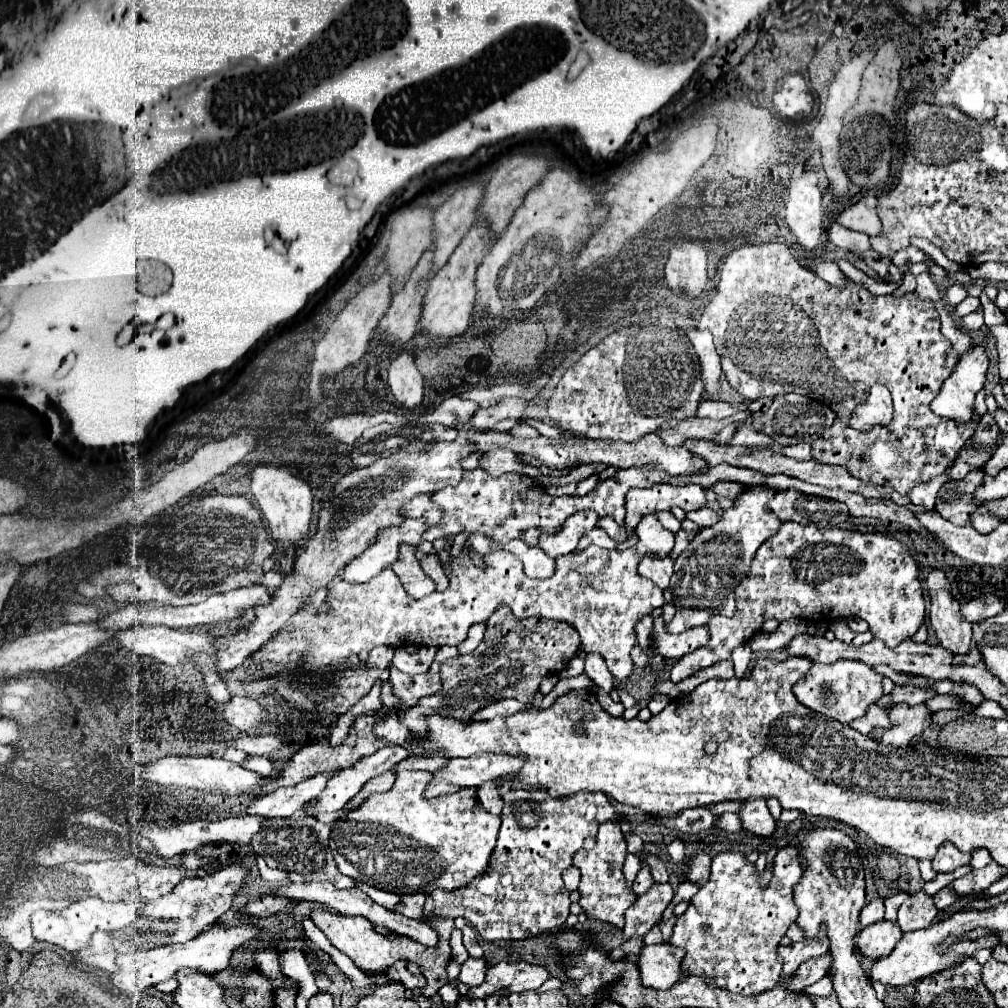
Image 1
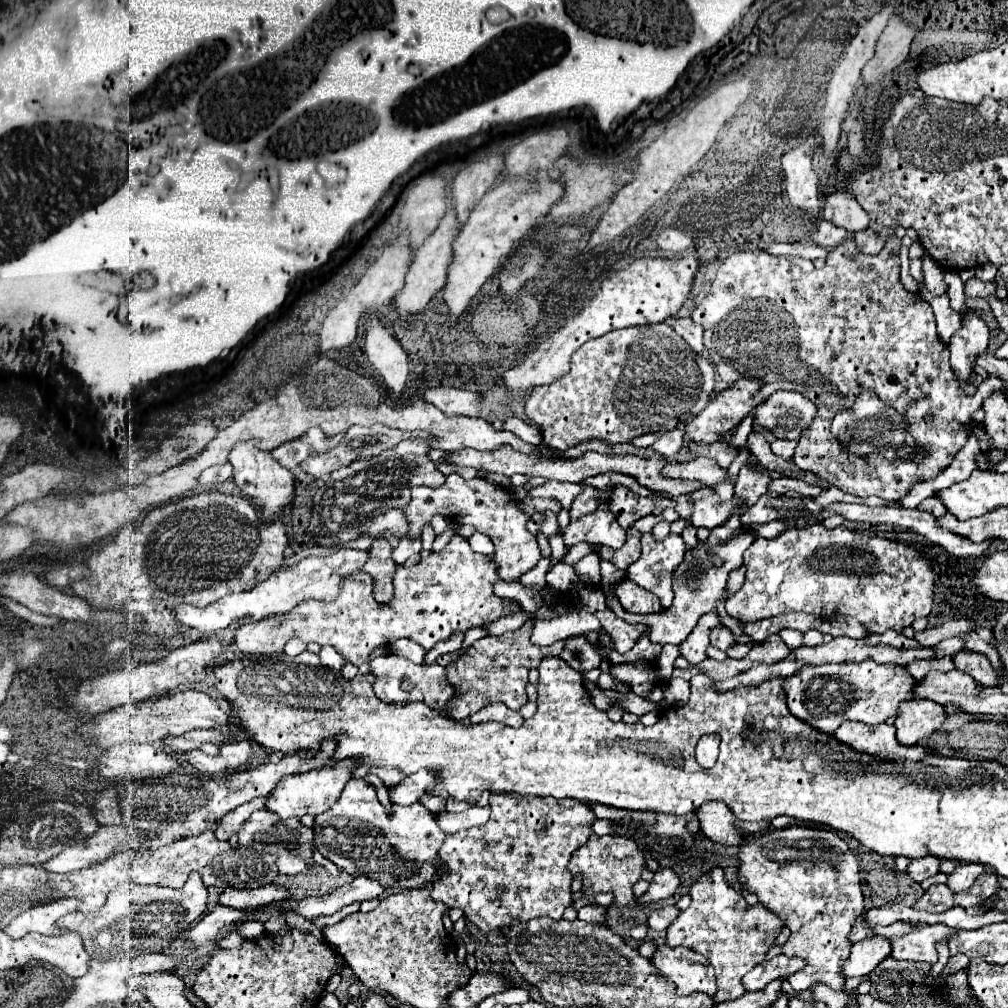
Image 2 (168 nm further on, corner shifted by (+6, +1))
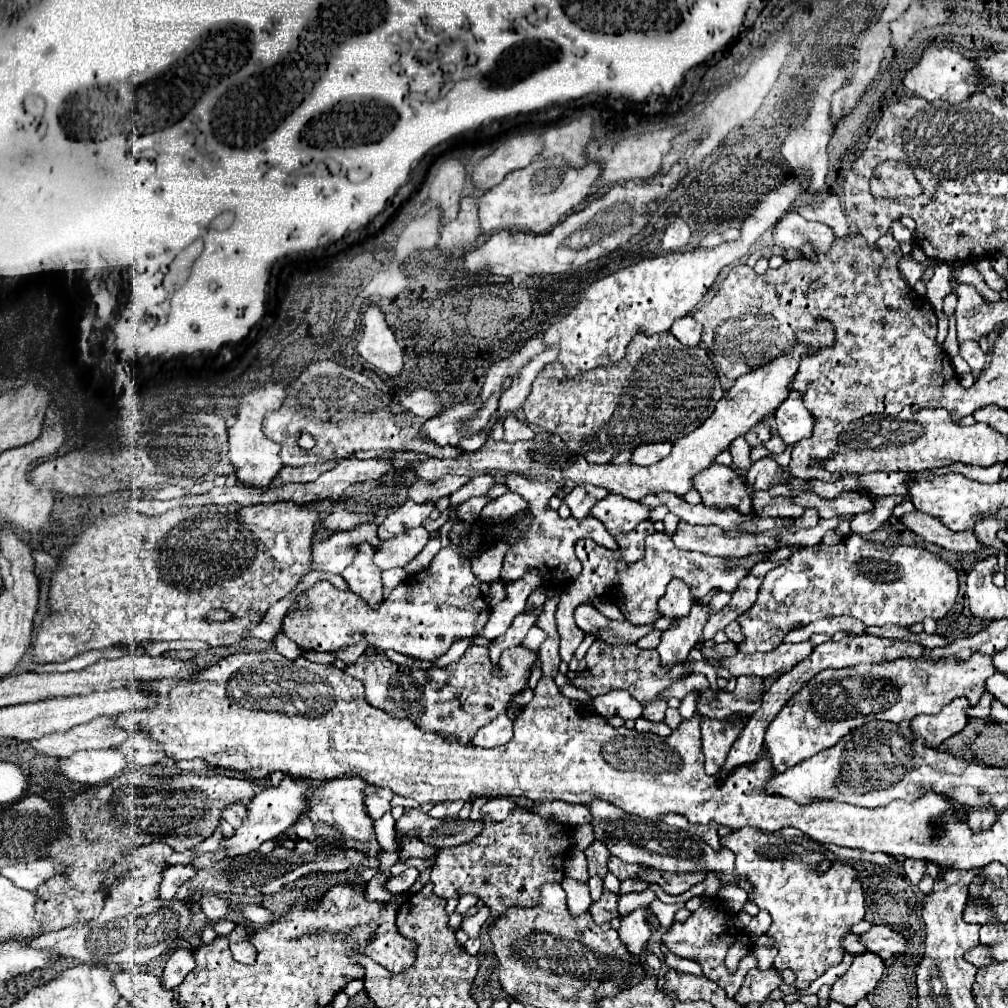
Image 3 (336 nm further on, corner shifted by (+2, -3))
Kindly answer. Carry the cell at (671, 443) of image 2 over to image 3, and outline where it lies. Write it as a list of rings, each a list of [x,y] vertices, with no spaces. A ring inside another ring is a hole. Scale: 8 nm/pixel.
[[[658,442],[658,444],[642,444],[634,450],[632,462],[640,464],[640,466],[650,466],[656,464],[660,460],[664,460],[668,454],[672,452],[672,444],[670,442]]]

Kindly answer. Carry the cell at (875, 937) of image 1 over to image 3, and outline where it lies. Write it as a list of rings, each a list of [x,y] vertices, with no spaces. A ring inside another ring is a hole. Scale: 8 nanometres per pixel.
[[[862,952],[854,958],[852,966],[842,974],[832,990],[830,996],[836,1002],[842,1002],[846,1006],[854,1006],[860,998],[870,994],[876,988],[876,982],[884,974],[884,962],[874,952]]]

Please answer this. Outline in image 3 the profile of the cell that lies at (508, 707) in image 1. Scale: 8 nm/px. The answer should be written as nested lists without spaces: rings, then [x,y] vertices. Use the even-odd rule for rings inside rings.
[[[502,714],[498,718],[494,718],[492,722],[488,722],[486,726],[482,726],[474,734],[472,744],[482,746],[482,748],[496,748],[500,744],[506,744],[512,738],[512,732],[514,732],[512,720],[506,714]]]

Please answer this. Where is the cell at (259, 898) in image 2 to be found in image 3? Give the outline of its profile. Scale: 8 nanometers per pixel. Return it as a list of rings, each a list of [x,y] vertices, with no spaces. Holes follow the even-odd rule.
[[[202,896],[200,898],[200,906],[202,906],[202,912],[208,916],[208,920],[212,922],[218,922],[222,918],[228,916],[230,912],[230,902],[224,900],[224,898],[218,898],[218,896]]]

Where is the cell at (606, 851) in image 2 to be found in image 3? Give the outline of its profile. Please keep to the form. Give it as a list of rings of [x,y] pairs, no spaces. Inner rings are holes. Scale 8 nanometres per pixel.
[[[594,840],[584,850],[584,854],[588,858],[588,874],[604,878],[608,874],[608,858],[610,858],[610,850],[606,848],[606,844],[602,840]]]

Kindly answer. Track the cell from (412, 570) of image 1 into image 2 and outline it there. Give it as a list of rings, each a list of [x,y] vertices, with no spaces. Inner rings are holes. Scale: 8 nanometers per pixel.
[[[386,538],[372,540],[370,544],[370,560],[362,566],[362,570],[372,576],[374,580],[374,598],[380,600],[380,604],[386,604],[392,600],[392,576],[396,572],[396,564],[392,560],[392,546]]]

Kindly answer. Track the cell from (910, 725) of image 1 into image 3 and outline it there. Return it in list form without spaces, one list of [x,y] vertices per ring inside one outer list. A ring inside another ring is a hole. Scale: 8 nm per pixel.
[[[954,698],[946,708],[942,708],[940,714],[934,714],[934,716],[916,716],[912,718],[912,734],[914,738],[922,738],[930,748],[938,748],[946,738],[958,734],[968,716],[966,716],[966,710],[968,708],[968,700],[962,700],[962,698]]]

